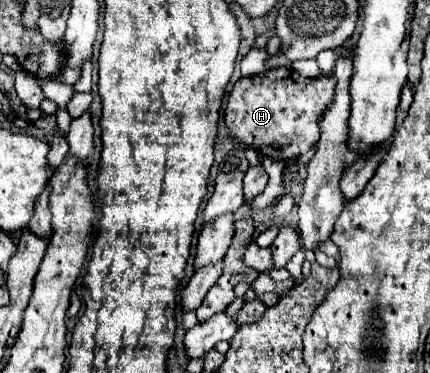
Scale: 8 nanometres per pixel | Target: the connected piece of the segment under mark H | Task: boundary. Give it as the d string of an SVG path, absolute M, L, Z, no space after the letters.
M273 68L259 76L239 78L229 94L225 124L231 136L251 144L257 154L291 160L309 152L319 140L319 112L335 96L335 76L305 78L293 68Z

